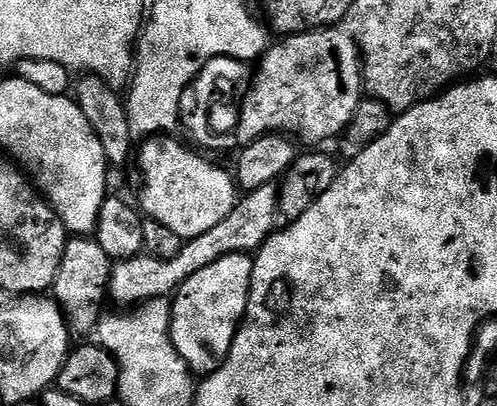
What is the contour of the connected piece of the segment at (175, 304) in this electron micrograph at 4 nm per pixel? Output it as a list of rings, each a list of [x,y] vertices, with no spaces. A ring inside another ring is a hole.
[[[244,252],[227,254],[227,258],[219,258],[219,262],[211,262],[211,266],[203,266],[203,270],[188,276],[172,297],[169,314],[171,342],[194,377],[207,377],[223,366],[245,318],[253,261],[254,257]]]

